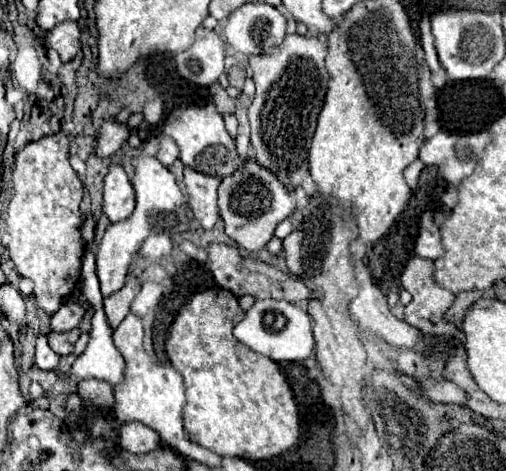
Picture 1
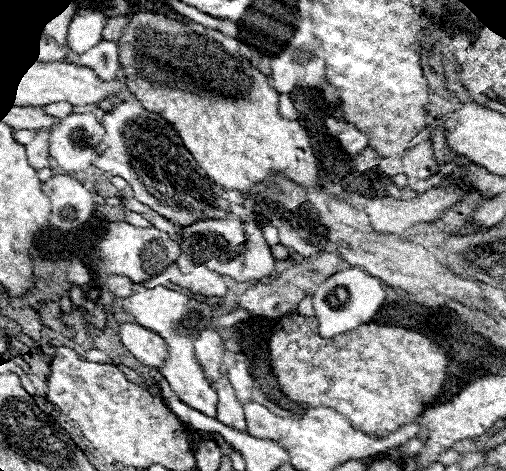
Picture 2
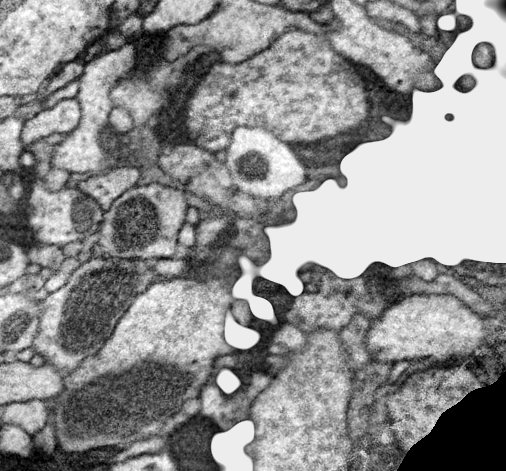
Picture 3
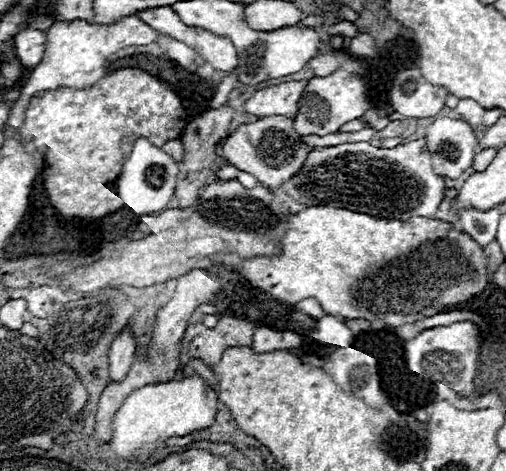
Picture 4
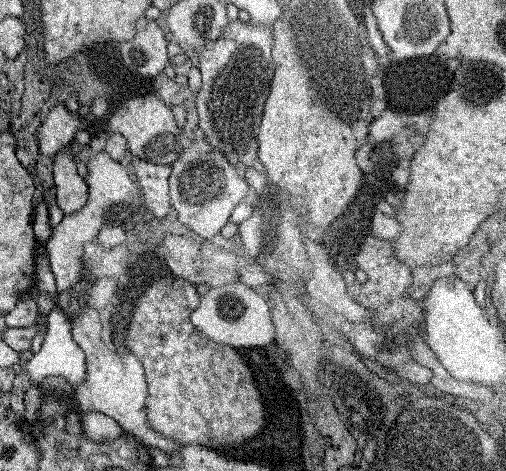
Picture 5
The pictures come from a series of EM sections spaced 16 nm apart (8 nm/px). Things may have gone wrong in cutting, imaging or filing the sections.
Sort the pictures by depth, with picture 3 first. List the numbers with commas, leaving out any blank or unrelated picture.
3, 5, 1, 2, 4

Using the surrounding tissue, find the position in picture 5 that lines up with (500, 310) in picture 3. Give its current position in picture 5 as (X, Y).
(499, 407)

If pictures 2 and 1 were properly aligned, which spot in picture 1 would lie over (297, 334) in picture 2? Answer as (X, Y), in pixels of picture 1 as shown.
(219, 311)

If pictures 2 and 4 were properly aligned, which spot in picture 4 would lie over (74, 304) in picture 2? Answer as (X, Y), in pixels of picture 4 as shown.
(344, 21)

